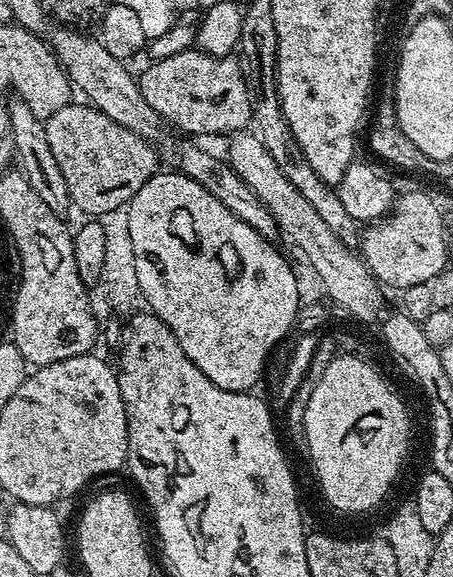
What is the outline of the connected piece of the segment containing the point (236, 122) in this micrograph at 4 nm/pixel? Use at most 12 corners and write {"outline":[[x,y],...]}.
{"outline":[[197,48],[138,74],[188,136],[249,129],[243,65]]}

